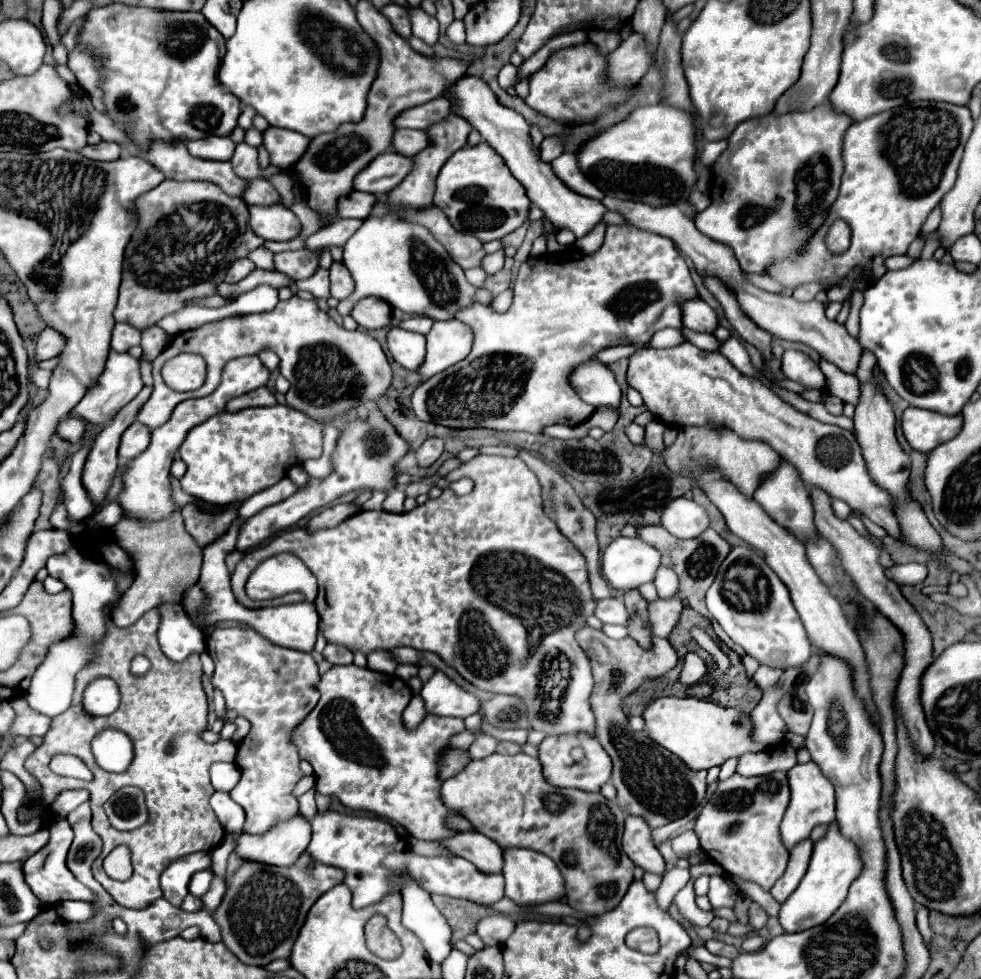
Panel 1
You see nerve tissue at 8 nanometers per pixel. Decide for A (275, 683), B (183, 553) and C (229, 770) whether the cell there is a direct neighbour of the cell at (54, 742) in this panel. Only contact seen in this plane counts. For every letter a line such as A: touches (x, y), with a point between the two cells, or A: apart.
A: touches (235, 752)
B: touches (133, 622)
C: touches (210, 775)

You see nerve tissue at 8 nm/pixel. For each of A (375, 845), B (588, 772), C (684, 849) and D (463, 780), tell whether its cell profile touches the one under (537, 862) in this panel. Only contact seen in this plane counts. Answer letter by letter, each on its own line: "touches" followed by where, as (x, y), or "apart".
A: touches (504, 883)
B: apart
C: apart
D: touches (545, 855)

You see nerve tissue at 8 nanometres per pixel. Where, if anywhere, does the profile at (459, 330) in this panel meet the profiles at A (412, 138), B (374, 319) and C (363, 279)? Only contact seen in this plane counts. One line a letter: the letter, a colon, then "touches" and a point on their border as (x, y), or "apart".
A: apart
B: apart
C: touches (443, 320)

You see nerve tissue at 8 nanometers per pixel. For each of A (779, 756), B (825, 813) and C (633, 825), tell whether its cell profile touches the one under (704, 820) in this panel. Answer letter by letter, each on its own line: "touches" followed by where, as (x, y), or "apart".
A: touches (760, 776)
B: touches (784, 813)
C: apart

